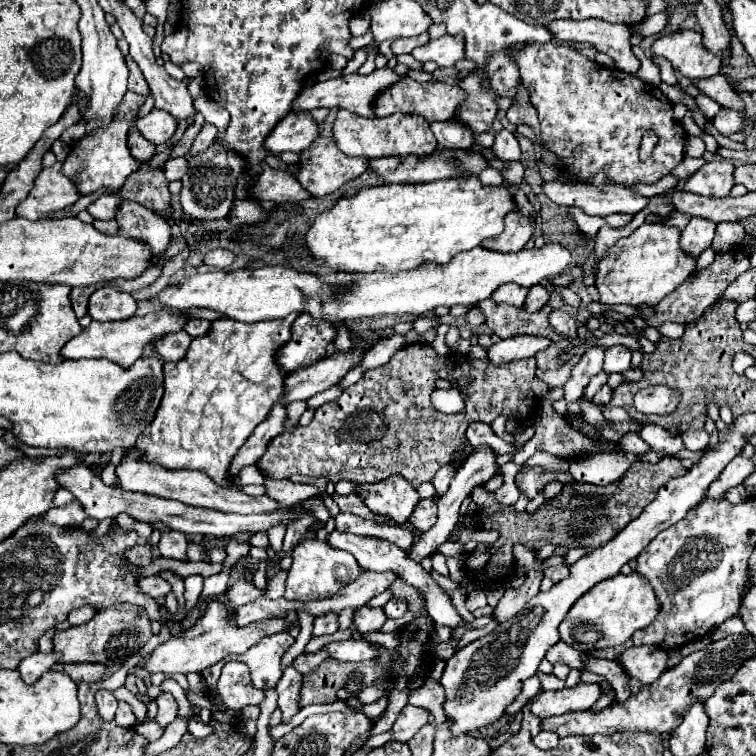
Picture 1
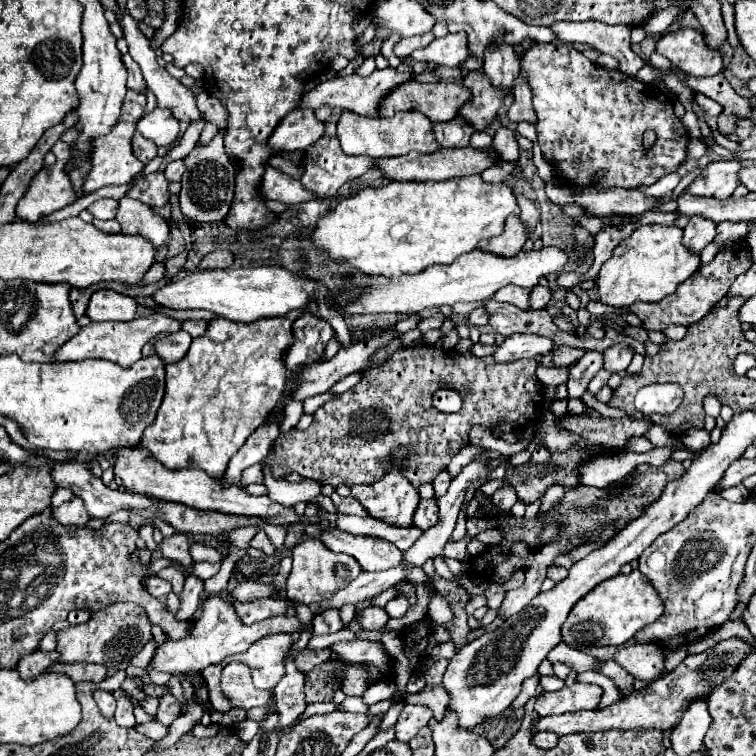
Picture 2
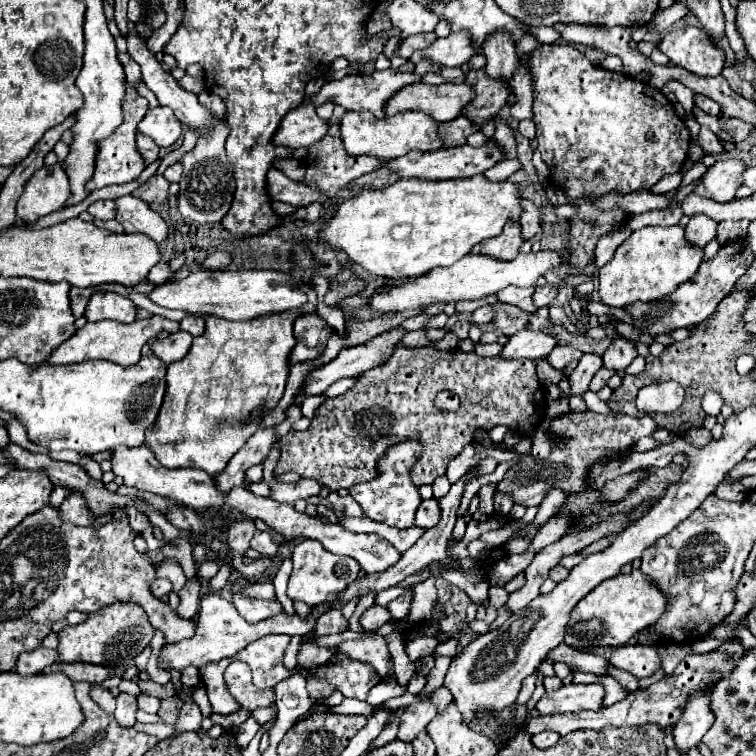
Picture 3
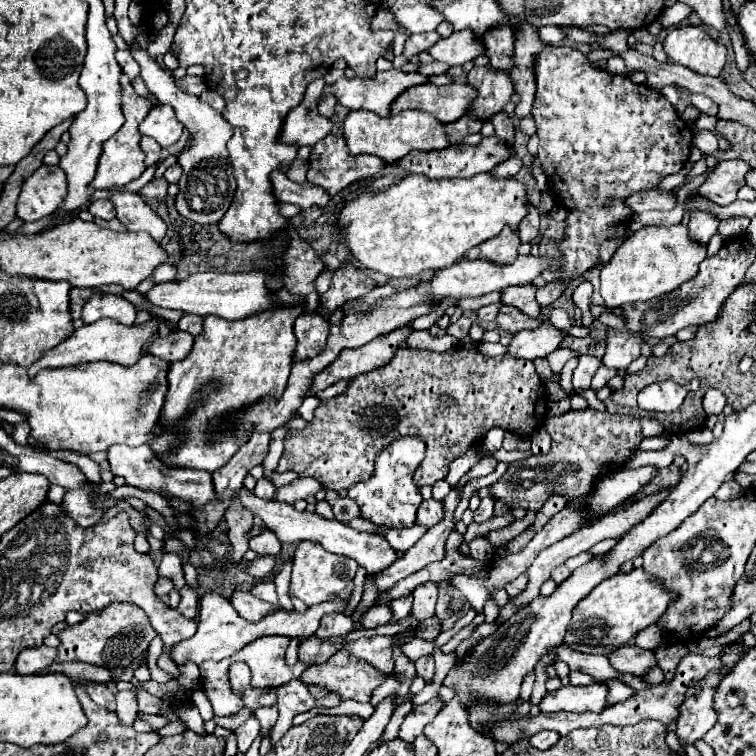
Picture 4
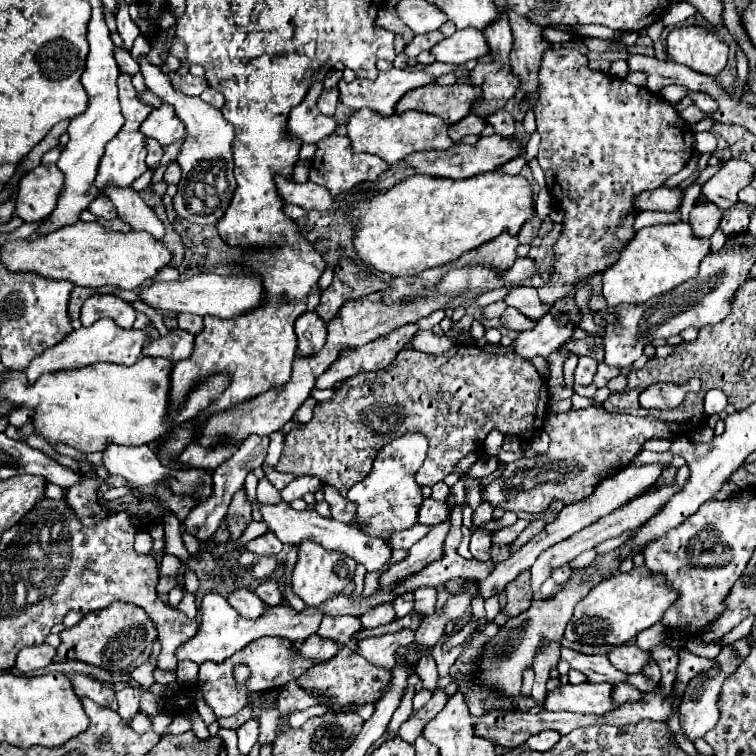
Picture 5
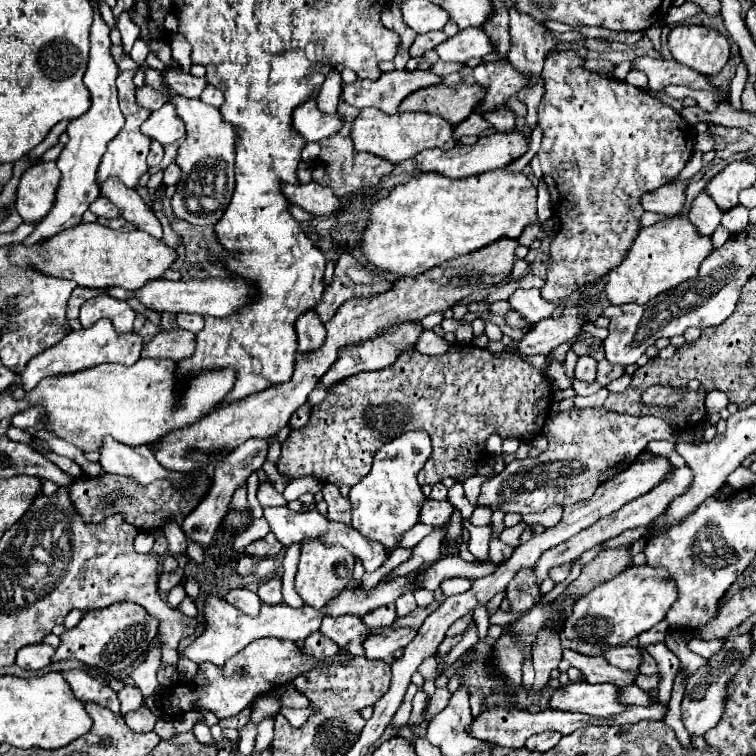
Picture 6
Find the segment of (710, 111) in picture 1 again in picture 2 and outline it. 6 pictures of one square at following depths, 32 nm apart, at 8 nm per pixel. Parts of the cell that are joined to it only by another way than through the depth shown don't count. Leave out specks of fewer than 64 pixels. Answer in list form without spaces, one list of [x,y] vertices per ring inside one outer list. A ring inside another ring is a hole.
[[[696,94],[694,96],[694,102],[706,112],[706,114],[710,114],[710,116],[718,116],[722,110],[718,108],[718,104],[714,102],[714,100],[710,100],[710,98],[706,98],[706,96],[700,96],[700,94]]]

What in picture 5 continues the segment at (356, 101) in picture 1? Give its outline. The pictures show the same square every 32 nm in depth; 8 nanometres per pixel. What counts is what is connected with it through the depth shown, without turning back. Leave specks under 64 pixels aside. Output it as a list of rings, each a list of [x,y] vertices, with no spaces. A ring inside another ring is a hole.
[[[388,70],[380,72],[376,80],[362,80],[356,78],[354,82],[344,82],[340,80],[340,100],[354,108],[360,110],[364,106],[384,114],[392,116],[396,110],[398,100],[408,94],[414,88],[434,84],[436,76],[426,74],[424,70]]]

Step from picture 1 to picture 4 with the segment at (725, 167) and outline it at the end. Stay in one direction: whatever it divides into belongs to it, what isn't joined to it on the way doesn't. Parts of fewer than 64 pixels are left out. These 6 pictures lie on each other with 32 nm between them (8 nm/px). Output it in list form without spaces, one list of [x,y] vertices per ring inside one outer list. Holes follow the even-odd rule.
[[[742,160],[718,162],[716,170],[700,186],[700,196],[708,198],[720,206],[732,204],[732,200],[736,200],[736,192],[742,186],[746,186],[746,174],[750,170],[752,170],[750,164],[746,164]]]

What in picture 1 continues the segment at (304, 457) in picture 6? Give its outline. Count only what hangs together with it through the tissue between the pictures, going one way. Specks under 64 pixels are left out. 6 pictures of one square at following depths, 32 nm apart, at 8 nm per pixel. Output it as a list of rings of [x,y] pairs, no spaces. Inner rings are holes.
[[[430,344],[400,348],[388,364],[366,370],[360,382],[344,390],[340,398],[320,406],[306,428],[294,426],[292,432],[276,436],[258,462],[260,470],[274,480],[302,474],[326,478],[332,484],[340,480],[368,484],[390,474],[402,474],[418,488],[422,482],[430,482],[438,468],[448,464],[452,452],[466,442],[470,420],[492,424],[498,416],[506,416],[508,420],[528,422],[536,416],[540,398],[532,390],[534,358],[502,366],[468,356],[452,358],[440,356]],[[440,378],[458,382],[458,390],[466,394],[462,412],[442,414],[430,404],[430,394]]]

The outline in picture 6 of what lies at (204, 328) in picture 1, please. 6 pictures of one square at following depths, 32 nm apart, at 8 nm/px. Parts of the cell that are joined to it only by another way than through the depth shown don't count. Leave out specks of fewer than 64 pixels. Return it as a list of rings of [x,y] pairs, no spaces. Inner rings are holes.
[[[178,314],[176,316],[176,320],[178,320],[178,326],[180,328],[186,328],[186,330],[190,330],[190,332],[200,332],[202,328],[204,328],[204,318],[202,316],[196,316],[196,314]]]

